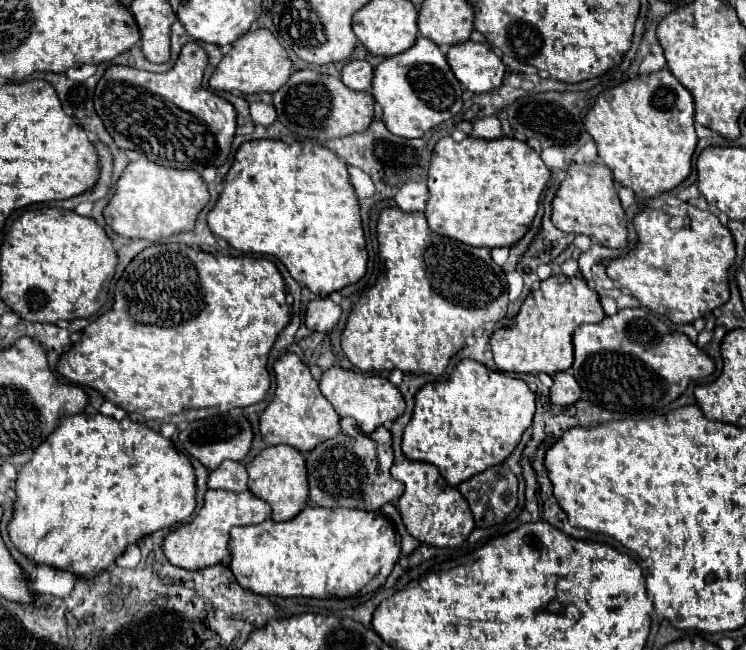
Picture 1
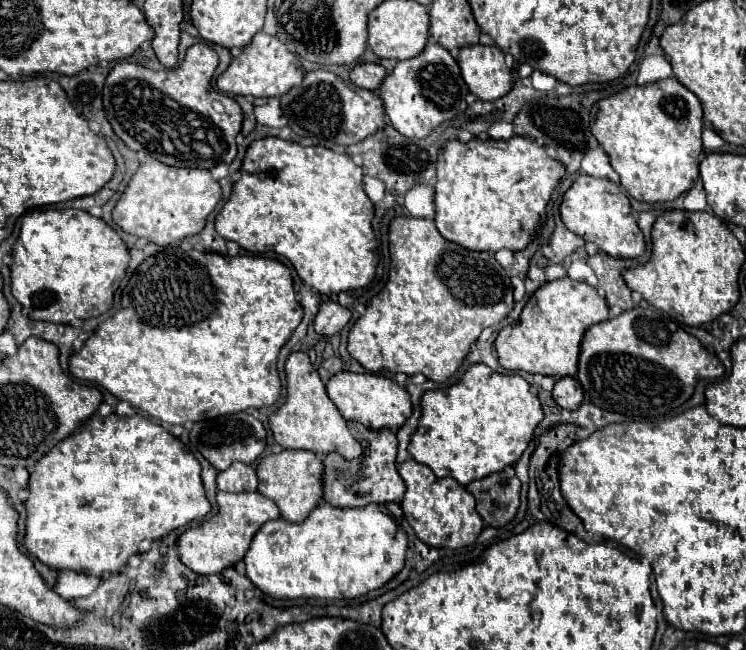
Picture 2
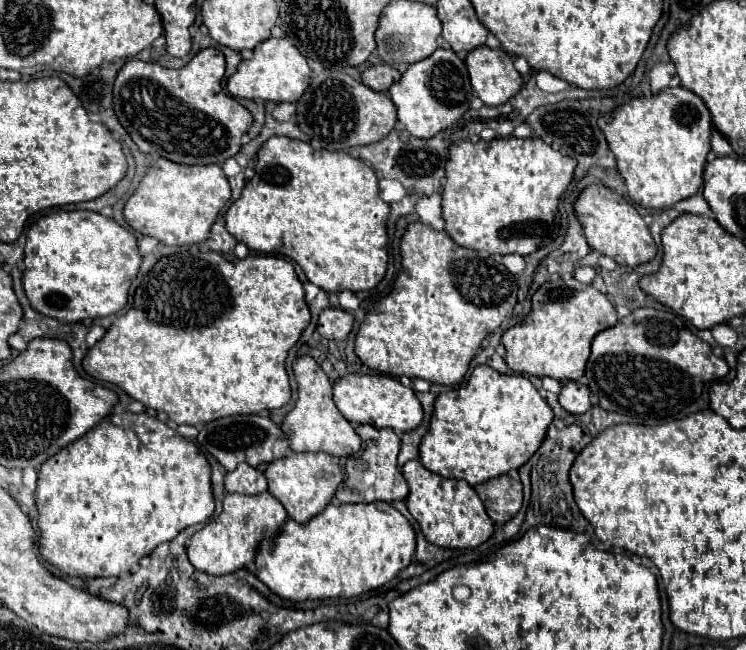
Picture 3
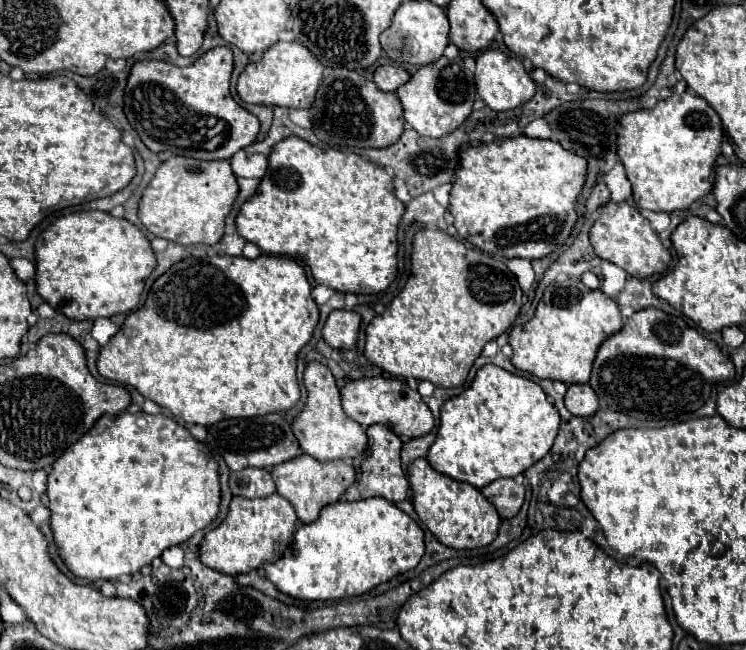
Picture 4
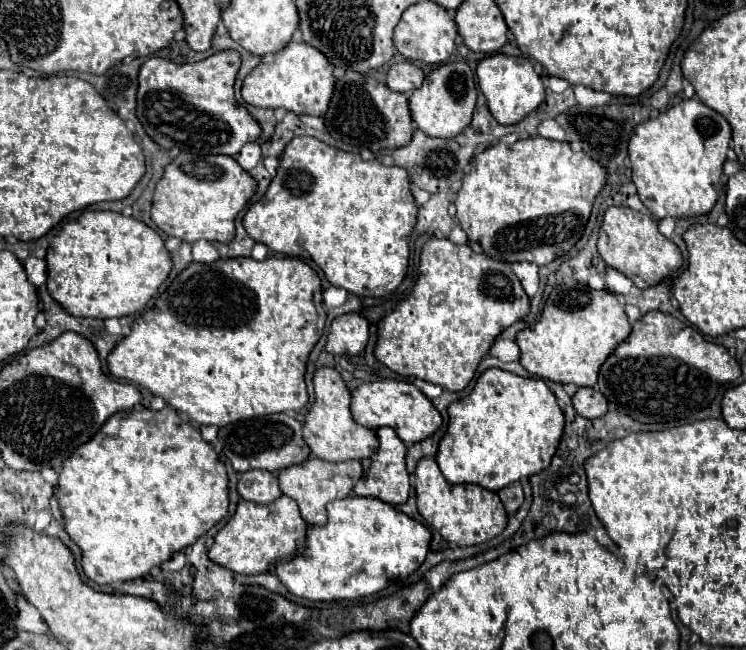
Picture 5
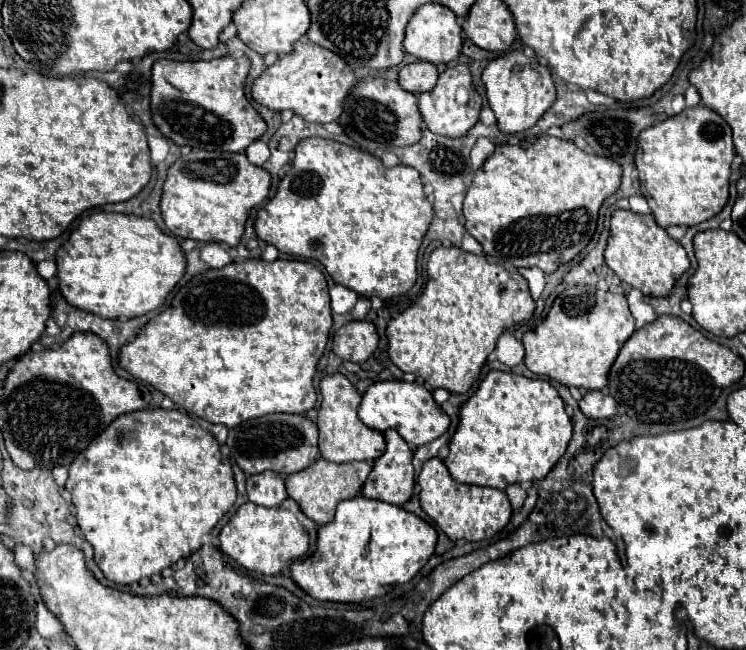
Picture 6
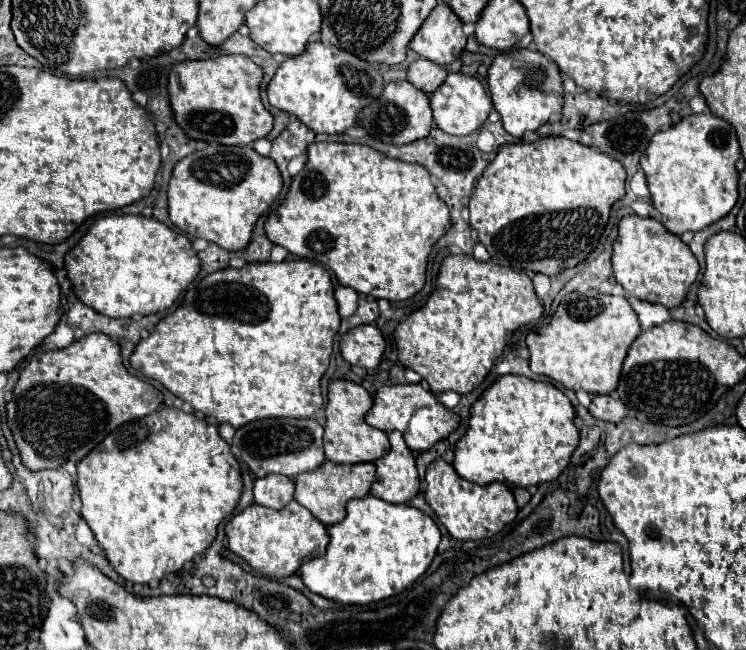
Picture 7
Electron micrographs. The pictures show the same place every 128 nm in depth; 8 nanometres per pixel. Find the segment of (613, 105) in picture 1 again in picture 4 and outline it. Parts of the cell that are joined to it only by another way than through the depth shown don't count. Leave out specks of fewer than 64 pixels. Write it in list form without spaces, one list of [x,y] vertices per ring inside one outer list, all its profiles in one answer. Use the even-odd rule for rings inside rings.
[[[692,92],[672,94],[652,110],[624,114],[616,128],[618,156],[632,182],[638,208],[652,212],[682,212],[712,192],[716,158],[722,154],[724,128],[708,102]]]

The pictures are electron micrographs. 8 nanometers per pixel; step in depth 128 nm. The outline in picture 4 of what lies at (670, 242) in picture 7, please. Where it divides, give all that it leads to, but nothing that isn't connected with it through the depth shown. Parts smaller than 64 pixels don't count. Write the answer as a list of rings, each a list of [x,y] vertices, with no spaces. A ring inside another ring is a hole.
[[[608,202],[604,206],[590,230],[590,242],[598,258],[624,268],[630,276],[636,278],[650,278],[654,274],[660,274],[672,262],[670,250],[664,248],[658,234],[650,226],[650,220],[644,218],[638,208],[632,208],[626,202]]]

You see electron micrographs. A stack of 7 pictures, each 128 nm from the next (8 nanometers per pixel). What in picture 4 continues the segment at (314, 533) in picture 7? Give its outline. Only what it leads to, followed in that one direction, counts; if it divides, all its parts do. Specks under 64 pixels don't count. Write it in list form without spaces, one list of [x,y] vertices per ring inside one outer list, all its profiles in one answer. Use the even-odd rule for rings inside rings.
[[[280,494],[254,500],[234,496],[230,502],[230,512],[224,518],[224,522],[204,536],[204,544],[200,544],[200,560],[212,570],[230,576],[246,574],[262,568],[272,560],[278,560],[286,552],[286,548],[292,546],[296,528],[298,516],[292,504]]]

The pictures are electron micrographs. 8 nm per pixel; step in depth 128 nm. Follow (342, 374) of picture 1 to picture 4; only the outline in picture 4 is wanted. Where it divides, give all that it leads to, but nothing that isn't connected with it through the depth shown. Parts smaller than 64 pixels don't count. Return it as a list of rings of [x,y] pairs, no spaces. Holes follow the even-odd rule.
[[[362,378],[348,382],[342,390],[342,408],[360,426],[384,424],[392,428],[400,438],[420,438],[434,428],[434,416],[416,390],[410,390],[404,380],[398,378]]]

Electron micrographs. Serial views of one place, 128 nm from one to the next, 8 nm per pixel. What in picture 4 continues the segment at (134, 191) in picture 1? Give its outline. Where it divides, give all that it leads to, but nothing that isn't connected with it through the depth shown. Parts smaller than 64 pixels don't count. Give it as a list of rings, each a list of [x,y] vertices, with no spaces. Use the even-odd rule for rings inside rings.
[[[170,156],[158,168],[152,182],[146,186],[138,218],[154,236],[170,242],[192,244],[218,244],[224,236],[226,216],[240,194],[238,180],[228,160],[194,160],[184,156]]]

